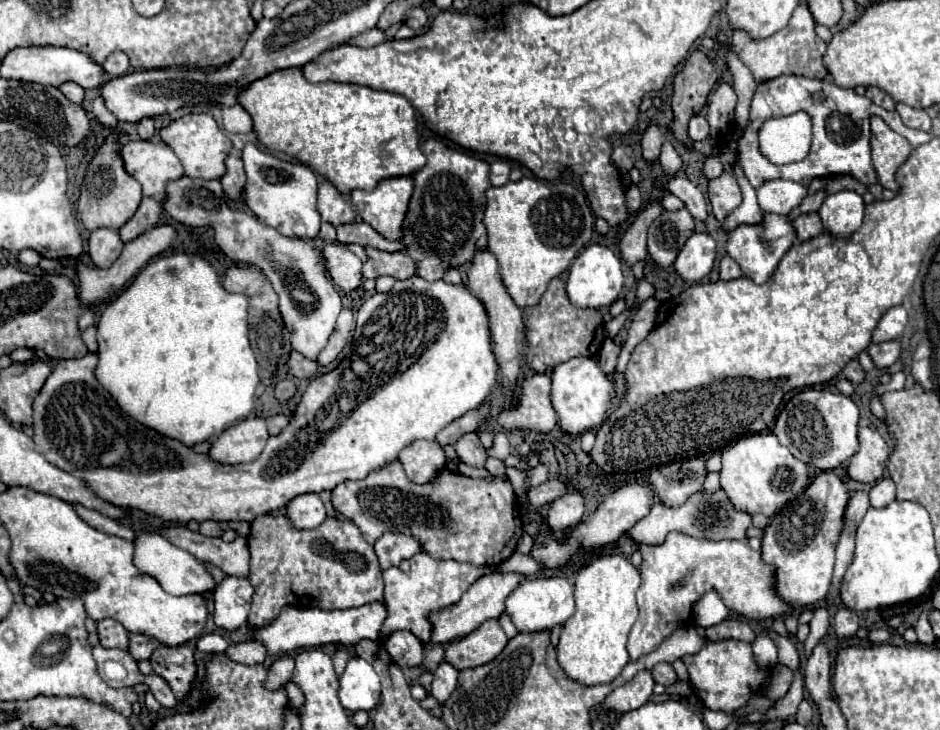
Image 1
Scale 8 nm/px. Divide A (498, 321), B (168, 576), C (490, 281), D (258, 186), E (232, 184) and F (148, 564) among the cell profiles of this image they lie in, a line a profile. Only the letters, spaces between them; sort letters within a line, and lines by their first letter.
A C
B F
D
E

